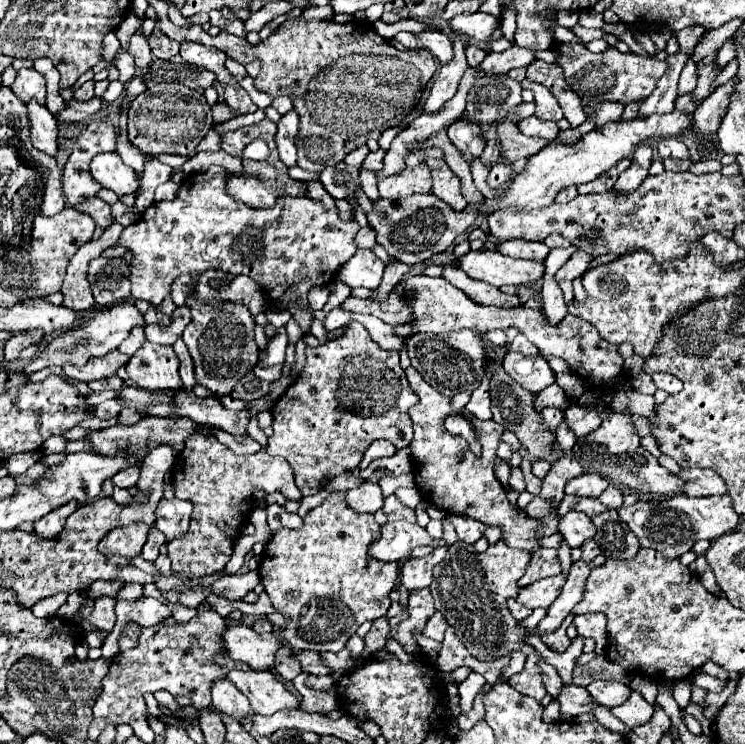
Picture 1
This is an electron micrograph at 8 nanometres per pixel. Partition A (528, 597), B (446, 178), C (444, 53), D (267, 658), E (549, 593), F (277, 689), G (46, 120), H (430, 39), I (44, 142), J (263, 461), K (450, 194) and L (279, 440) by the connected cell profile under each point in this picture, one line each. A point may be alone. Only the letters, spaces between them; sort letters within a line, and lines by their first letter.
A E
B K
C H
D
F
G I
J
L

